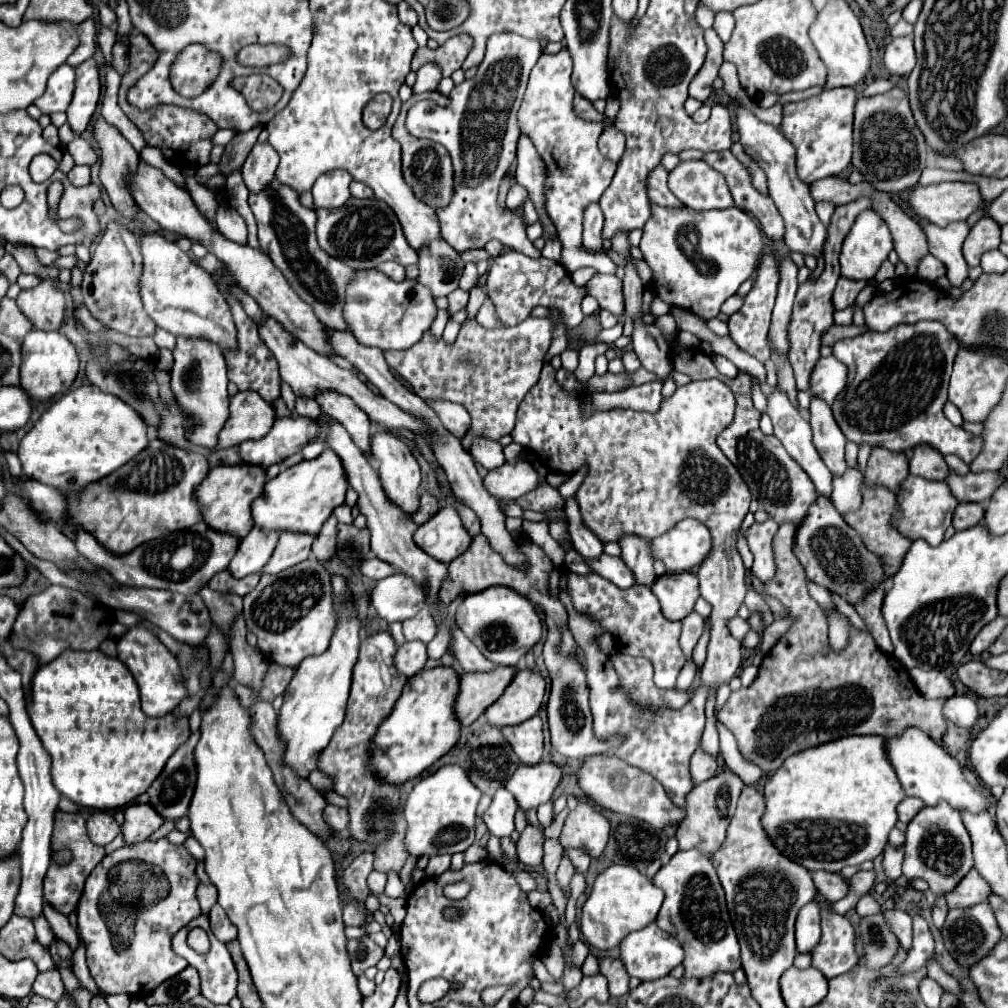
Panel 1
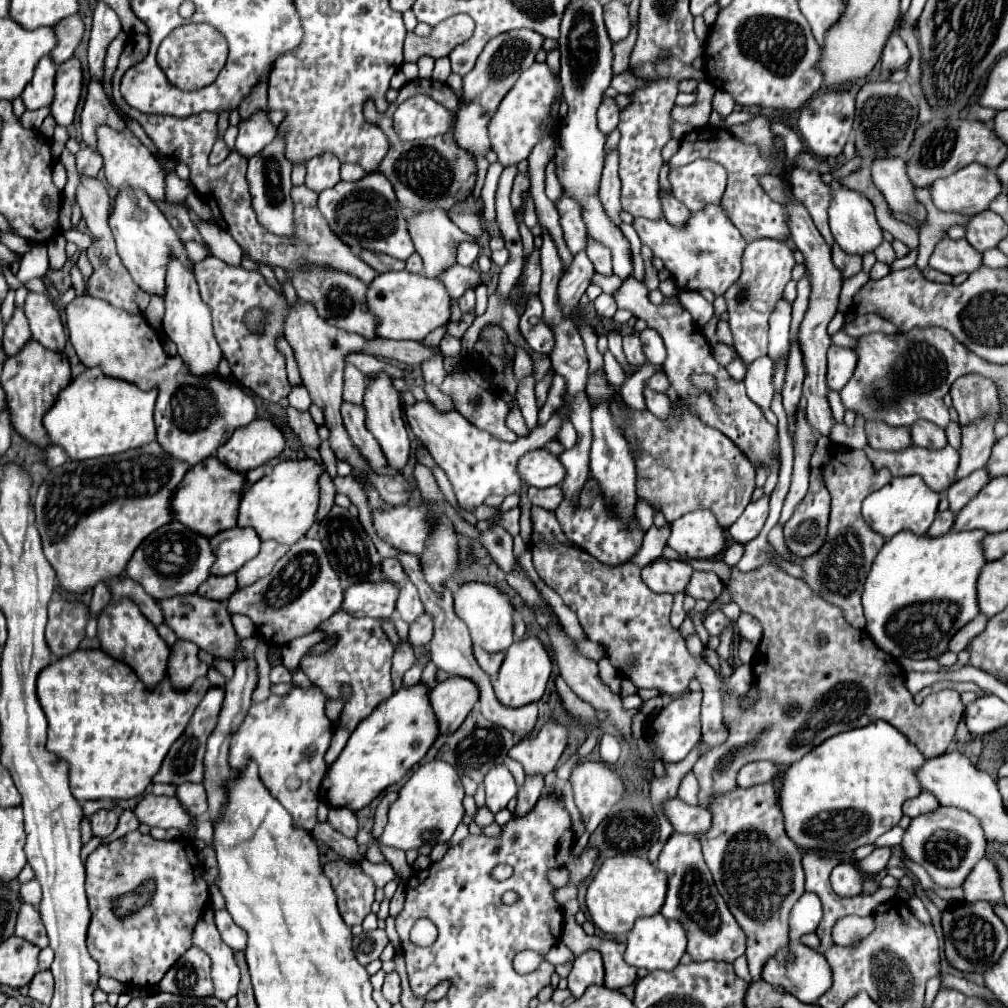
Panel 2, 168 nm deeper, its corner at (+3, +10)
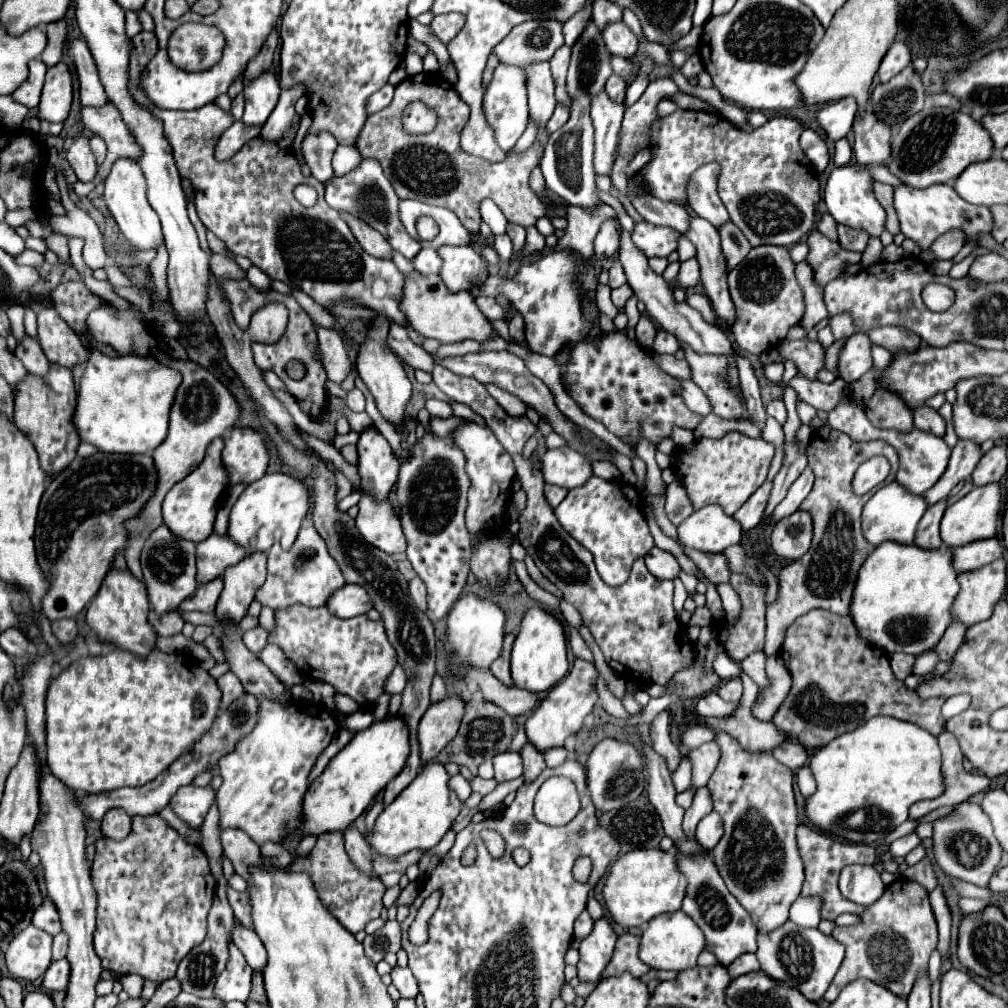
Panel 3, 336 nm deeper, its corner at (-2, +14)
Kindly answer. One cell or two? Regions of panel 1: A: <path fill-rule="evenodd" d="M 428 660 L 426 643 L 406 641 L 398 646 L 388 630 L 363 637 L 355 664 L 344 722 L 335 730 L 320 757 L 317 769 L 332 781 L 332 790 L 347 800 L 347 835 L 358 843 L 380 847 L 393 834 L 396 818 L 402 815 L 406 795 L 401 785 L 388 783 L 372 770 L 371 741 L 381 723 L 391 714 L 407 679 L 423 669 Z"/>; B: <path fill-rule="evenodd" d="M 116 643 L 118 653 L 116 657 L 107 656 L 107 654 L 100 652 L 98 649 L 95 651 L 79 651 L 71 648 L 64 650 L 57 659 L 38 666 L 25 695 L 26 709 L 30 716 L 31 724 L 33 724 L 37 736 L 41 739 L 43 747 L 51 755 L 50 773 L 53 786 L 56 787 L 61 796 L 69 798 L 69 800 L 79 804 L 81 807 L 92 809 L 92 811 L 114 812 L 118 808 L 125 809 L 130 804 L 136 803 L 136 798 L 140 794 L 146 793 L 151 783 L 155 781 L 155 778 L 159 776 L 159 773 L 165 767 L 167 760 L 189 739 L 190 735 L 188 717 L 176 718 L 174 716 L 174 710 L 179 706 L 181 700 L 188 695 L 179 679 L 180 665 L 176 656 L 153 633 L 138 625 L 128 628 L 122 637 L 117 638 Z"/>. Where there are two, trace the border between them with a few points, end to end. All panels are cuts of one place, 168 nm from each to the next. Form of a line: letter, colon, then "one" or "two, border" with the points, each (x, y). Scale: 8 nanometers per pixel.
A: two, border (398, 646), (392, 658), (392, 664), (407, 678)
B: two, border (116, 656), (124, 664), (136, 684), (142, 710), (152, 717), (173, 713)

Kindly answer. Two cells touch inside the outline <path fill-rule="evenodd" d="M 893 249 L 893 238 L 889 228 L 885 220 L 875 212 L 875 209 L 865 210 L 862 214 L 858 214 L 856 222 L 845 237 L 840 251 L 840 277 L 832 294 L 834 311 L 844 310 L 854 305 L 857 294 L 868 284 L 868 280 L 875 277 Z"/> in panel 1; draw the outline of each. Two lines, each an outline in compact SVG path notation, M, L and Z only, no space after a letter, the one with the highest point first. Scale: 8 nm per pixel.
M875 209L865 210L858 214L856 222L843 241L840 251L840 277L848 280L871 280L893 249L893 238L885 220L875 212Z
M839 277L836 288L832 294L832 305L834 311L844 310L845 308L854 305L857 294L868 284L867 281L848 280L847 278Z

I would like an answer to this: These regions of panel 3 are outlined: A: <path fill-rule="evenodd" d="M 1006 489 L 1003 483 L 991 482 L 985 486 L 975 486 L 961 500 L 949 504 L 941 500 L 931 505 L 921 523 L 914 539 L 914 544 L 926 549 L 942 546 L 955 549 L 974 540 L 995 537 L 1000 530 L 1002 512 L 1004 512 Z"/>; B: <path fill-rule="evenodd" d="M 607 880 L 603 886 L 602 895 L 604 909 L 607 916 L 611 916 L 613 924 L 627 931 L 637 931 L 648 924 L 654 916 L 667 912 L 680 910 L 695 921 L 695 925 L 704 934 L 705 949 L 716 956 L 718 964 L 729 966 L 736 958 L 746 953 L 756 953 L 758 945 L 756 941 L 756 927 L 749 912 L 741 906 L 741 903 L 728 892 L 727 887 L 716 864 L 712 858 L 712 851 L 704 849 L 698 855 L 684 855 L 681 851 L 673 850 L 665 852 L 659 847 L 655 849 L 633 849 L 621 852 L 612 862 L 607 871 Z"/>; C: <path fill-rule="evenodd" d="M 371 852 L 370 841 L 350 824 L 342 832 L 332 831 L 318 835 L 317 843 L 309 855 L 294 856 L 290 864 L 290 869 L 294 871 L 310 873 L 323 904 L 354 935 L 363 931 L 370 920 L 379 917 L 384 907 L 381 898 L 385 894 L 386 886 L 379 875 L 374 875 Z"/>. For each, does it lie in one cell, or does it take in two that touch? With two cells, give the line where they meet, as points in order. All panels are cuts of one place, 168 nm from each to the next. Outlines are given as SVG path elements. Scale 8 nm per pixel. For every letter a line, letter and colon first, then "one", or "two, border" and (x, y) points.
A: two, border (950, 504), (942, 514), (939, 525), (939, 534), (943, 545)
B: two, border (673, 851), (675, 865), (685, 879), (684, 896), (680, 908)
C: two, border (342, 832), (343, 847), (350, 859), (360, 869), (373, 875)

